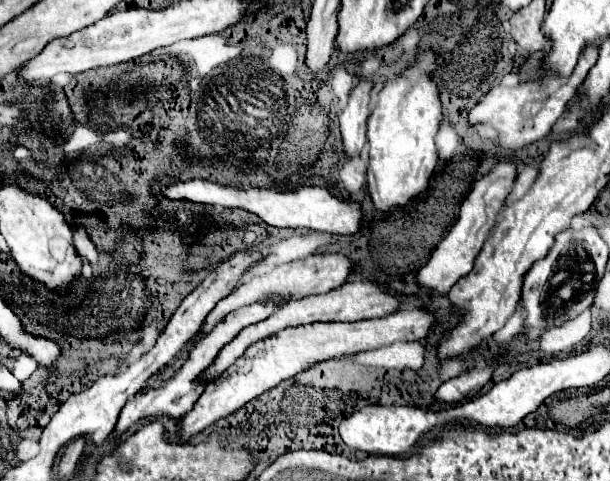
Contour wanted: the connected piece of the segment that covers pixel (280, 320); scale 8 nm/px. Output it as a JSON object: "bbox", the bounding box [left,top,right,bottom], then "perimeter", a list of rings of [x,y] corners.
{"bbox":[202,281,400,381],"perimeter":[[[352,281],[352,283],[344,283],[340,285],[338,289],[332,289],[324,295],[310,295],[310,297],[304,297],[304,299],[296,299],[296,301],[290,301],[286,303],[282,309],[278,309],[274,315],[270,315],[268,319],[260,321],[260,323],[254,323],[254,325],[248,325],[244,327],[230,343],[226,343],[218,357],[214,359],[214,363],[206,369],[206,373],[202,373],[202,381],[214,381],[216,377],[220,377],[224,371],[228,371],[244,353],[250,345],[254,345],[256,341],[260,339],[266,339],[282,329],[288,329],[288,327],[298,327],[298,325],[304,325],[304,323],[314,323],[314,321],[360,321],[360,319],[372,319],[372,317],[384,317],[392,311],[396,311],[400,307],[400,301],[390,297],[384,289],[376,287],[374,283],[370,281]]]}

